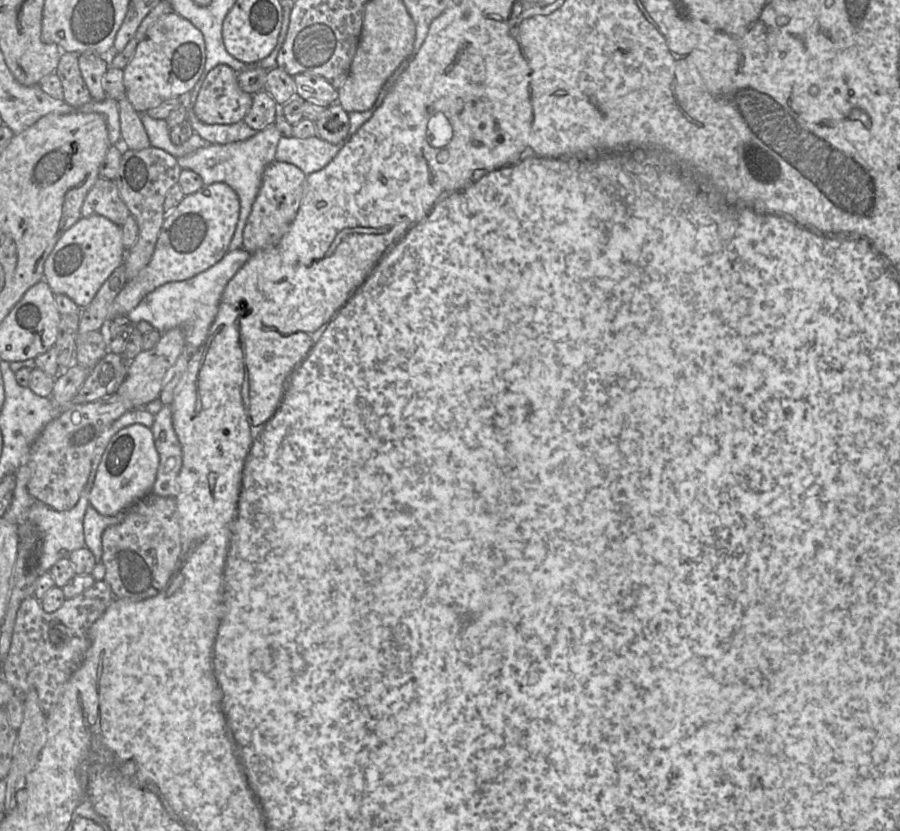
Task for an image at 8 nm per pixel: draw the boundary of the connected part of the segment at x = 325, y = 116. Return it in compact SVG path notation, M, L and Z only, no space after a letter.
M339 103L330 104L315 125L317 135L330 143L339 143L349 137L349 116Z

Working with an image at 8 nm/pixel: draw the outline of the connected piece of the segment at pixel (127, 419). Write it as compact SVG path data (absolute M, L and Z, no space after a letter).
M134 408L124 413L117 420L112 422L106 429L104 429L97 440L97 444L93 453L92 468L87 482L91 483L93 481L103 453L114 434L116 434L122 428L135 423L143 424L146 427L151 428L154 423L154 416L155 414L149 412L145 408Z

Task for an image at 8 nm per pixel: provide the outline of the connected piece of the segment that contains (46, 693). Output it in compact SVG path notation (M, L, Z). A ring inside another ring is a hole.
M104 580L96 581L81 594L66 599L61 607L52 613L45 612L35 596L24 599L18 608L10 649L3 662L4 680L21 696L35 691L41 709L48 713L59 702L68 680L84 661L90 647L92 627L115 599L110 585Z

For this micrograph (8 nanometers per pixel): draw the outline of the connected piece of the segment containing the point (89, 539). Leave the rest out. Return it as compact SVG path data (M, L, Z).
M89 505L83 521L85 547L94 555L97 561L102 558L102 534L104 530L121 521L122 514L106 516L99 513L92 505Z

